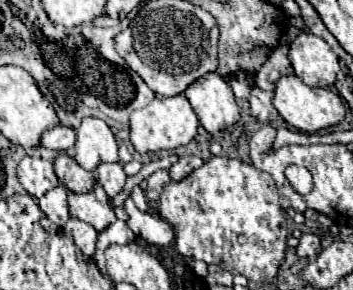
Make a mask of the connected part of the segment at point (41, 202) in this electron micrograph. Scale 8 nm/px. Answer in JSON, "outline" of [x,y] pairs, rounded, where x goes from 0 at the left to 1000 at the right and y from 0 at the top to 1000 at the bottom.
{"outline":[[[164,638],[142,652],[119,686],[108,686],[108,714],[125,728],[125,741],[164,783],[176,783],[193,755],[193,700],[187,700],[187,645]]]}

